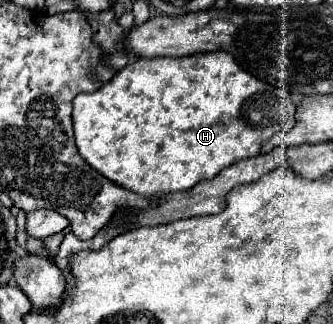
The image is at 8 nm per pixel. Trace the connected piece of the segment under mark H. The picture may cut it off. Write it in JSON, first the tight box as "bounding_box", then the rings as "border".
{"bounding_box":[71,51,295,197],"border":[[[213,51],[181,59],[135,59],[97,91],[79,93],[73,99],[71,117],[79,155],[109,181],[141,197],[149,197],[153,193],[187,191],[201,179],[211,179],[231,163],[255,157],[275,131],[285,125],[291,127],[293,111],[295,105],[287,91],[271,89],[267,83],[243,71],[231,53]]]}

